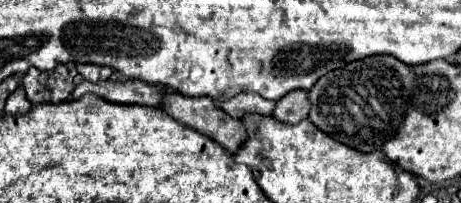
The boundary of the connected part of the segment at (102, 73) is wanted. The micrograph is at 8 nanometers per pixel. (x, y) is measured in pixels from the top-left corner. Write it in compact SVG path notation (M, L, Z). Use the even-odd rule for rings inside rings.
M77 64L77 72L89 82L99 82L99 80L109 80L113 70L105 66L95 66L95 64Z

